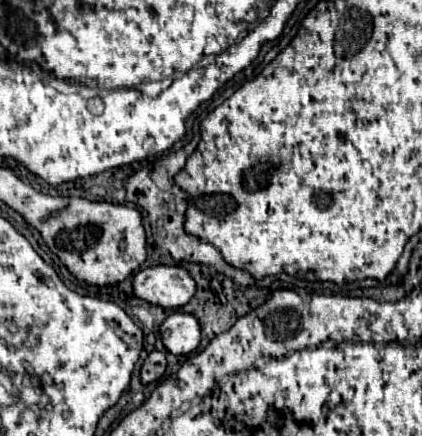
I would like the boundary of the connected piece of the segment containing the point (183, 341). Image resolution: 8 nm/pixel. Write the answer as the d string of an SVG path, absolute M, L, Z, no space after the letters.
M172 313L160 325L160 335L172 355L188 355L196 351L200 343L200 325L194 315Z

